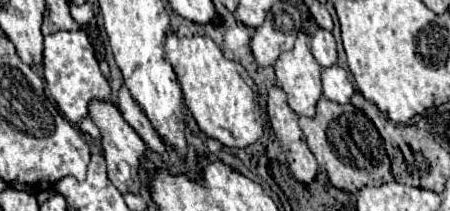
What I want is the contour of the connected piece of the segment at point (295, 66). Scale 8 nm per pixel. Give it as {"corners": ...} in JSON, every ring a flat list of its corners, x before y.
{"corners":[[300,32,292,50,280,54,274,72,280,88,288,94,288,106,300,116,314,116,316,102,322,96,322,66,310,52,310,36]]}

